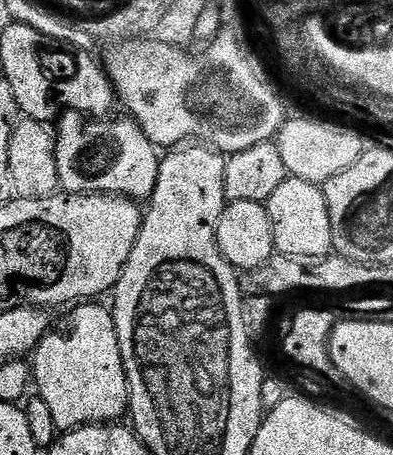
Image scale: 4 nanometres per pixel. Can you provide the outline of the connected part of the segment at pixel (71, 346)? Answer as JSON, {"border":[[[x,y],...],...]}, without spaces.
{"border":[[[103,303],[74,306],[75,326],[68,333],[48,332],[33,350],[33,385],[48,405],[60,431],[80,425],[115,423],[128,412],[127,376],[115,330],[115,314]]]}

